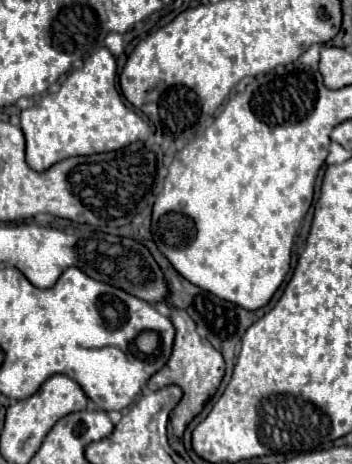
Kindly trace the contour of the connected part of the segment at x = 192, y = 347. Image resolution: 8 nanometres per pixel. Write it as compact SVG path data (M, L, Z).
M173 309L171 321L173 321L173 325L177 329L175 345L173 345L173 355L167 361L165 369L157 371L149 379L147 387L151 391L157 391L157 389L161 389L165 385L179 385L183 389L183 399L177 403L177 407L171 411L171 417L169 417L169 437L171 439L181 439L185 427L205 407L205 403L217 393L219 383L221 383L223 373L225 373L225 361L223 361L223 355L217 349L213 349L213 345L209 345L209 341L205 341L197 333L195 321L187 313L181 313L181 309Z

